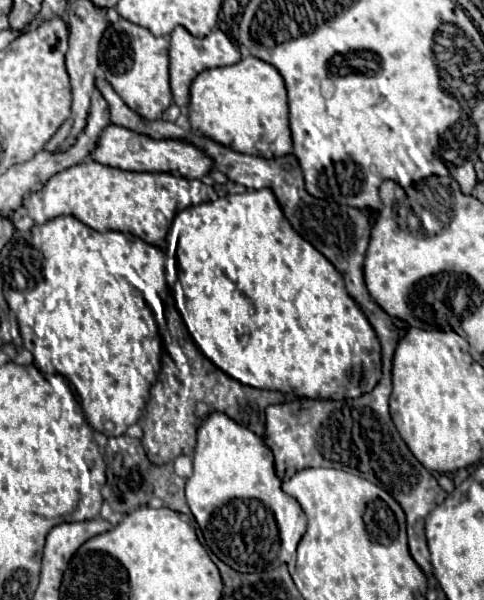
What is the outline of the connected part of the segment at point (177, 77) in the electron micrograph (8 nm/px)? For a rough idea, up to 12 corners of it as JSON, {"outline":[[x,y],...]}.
{"outline":[[175,27],[169,47],[173,101],[189,103],[203,69],[233,65],[239,49],[223,31],[193,37]]}

